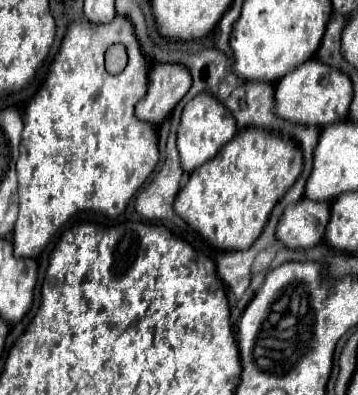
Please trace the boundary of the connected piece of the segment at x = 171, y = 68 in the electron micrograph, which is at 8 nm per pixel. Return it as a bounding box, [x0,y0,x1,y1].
[135,64,191,126]

